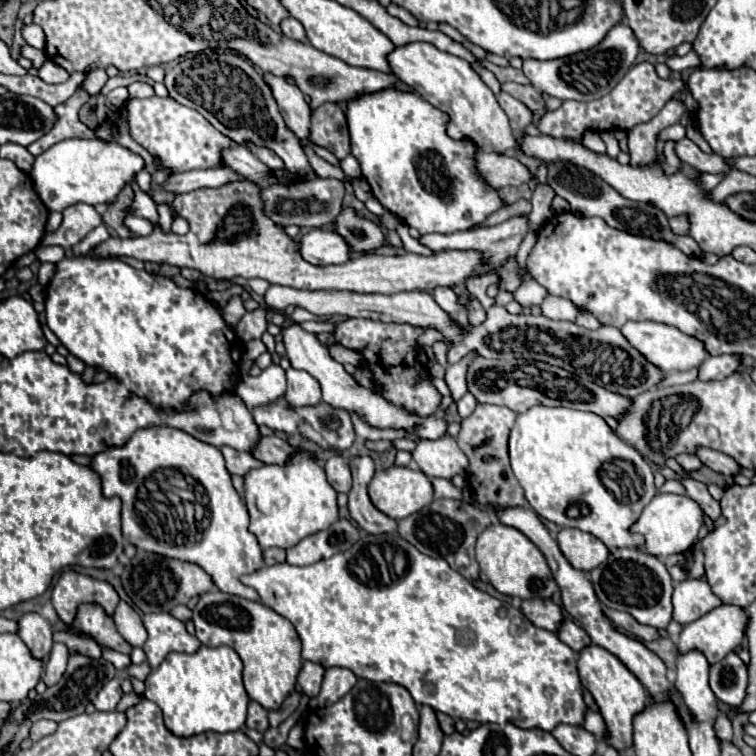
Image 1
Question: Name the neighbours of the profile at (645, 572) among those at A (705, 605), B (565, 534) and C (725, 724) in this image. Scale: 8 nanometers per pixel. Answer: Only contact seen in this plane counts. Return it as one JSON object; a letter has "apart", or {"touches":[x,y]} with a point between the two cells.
{"A":{"touches":[671,601]},"B":{"touches":[599,564]},"C":"apart"}

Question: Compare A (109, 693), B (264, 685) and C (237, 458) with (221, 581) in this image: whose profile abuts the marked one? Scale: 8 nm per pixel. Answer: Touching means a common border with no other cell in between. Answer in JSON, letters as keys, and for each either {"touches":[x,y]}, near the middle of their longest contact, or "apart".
{"A":"apart","B":{"touches":[238,595]},"C":{"touches":[224,460]}}

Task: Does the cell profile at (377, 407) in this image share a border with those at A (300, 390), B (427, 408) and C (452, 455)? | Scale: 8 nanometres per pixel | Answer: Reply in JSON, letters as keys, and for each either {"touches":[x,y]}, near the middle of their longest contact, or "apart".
{"A":{"touches":[312,376]},"B":{"touches":[402,407]},"C":{"touches":[435,438]}}

